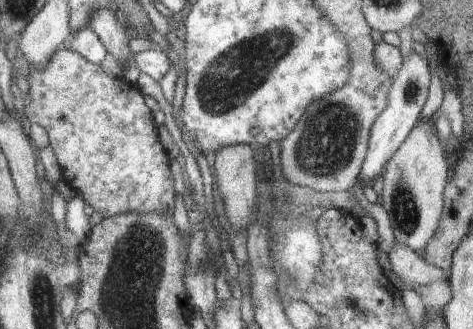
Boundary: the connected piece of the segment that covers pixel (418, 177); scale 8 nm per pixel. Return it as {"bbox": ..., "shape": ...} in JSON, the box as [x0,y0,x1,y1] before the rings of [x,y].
{"bbox":[382,118,450,255],"shape":[[[430,118],[418,121],[405,143],[398,148],[382,173],[382,206],[388,213],[394,237],[398,243],[408,245],[422,255],[430,237],[438,227],[443,211],[443,195],[450,179],[450,164],[437,137],[435,125]]]}

